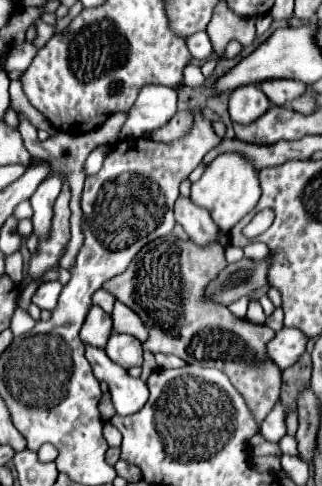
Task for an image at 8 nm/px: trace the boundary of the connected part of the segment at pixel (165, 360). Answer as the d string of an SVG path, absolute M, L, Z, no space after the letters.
M157 353L157 365L161 369L171 369L171 367L183 367L183 359L179 359L177 355L165 355L165 353Z

